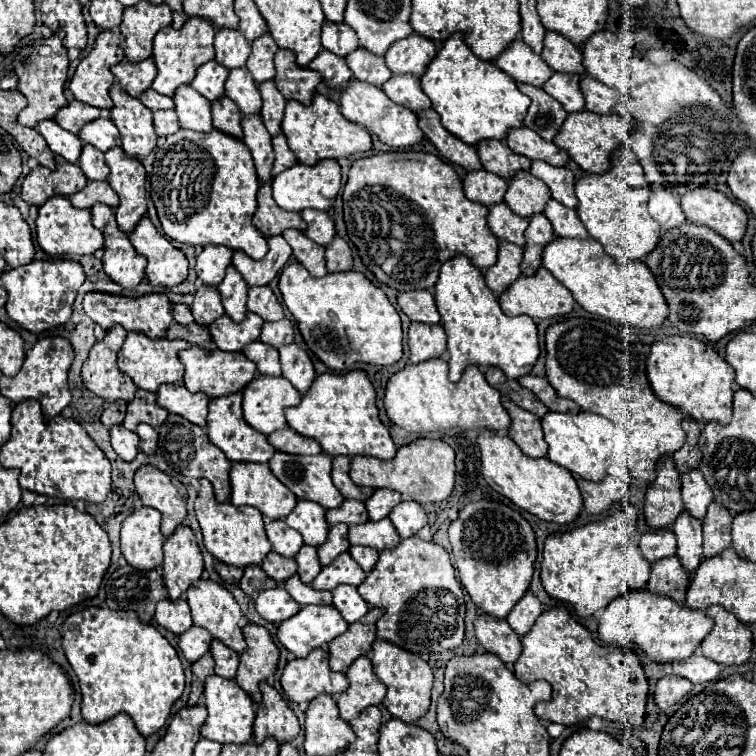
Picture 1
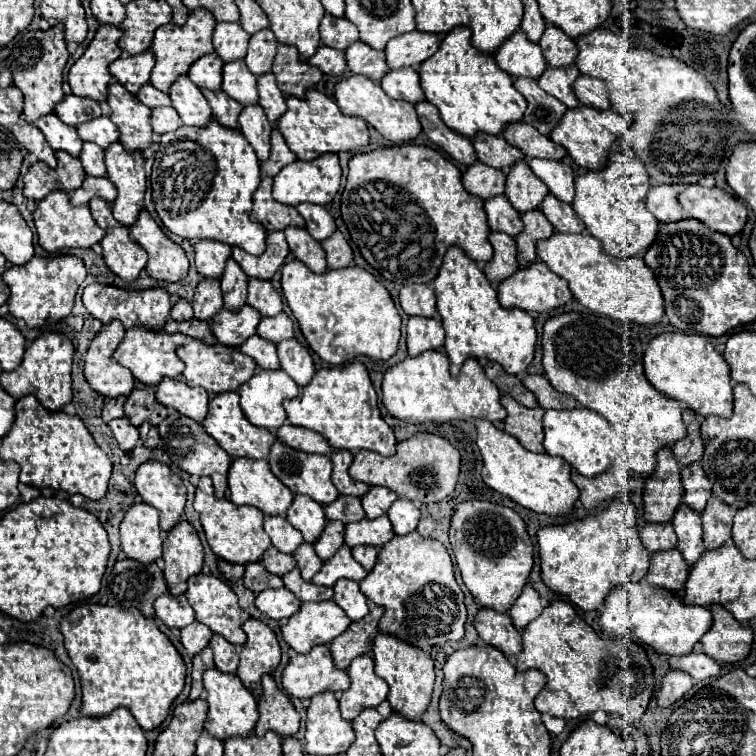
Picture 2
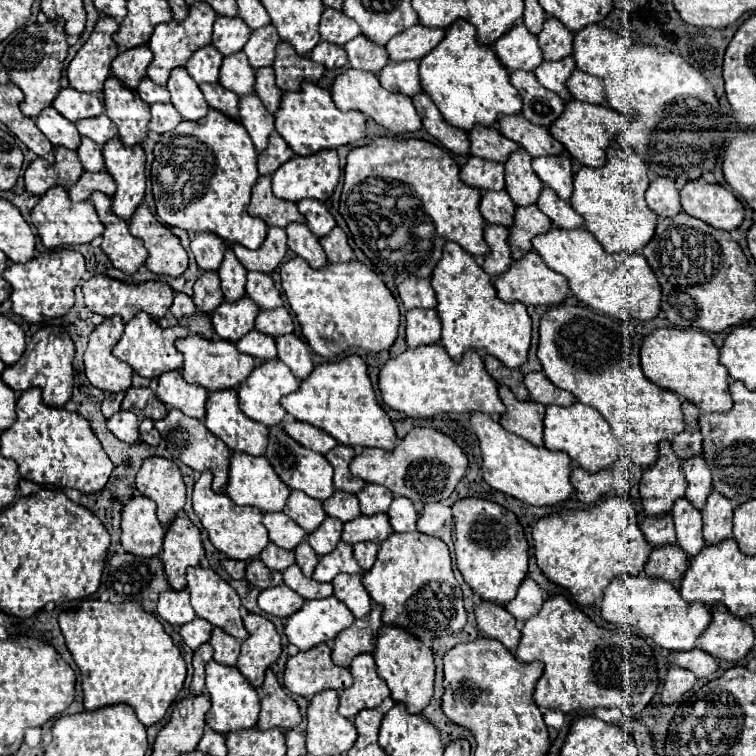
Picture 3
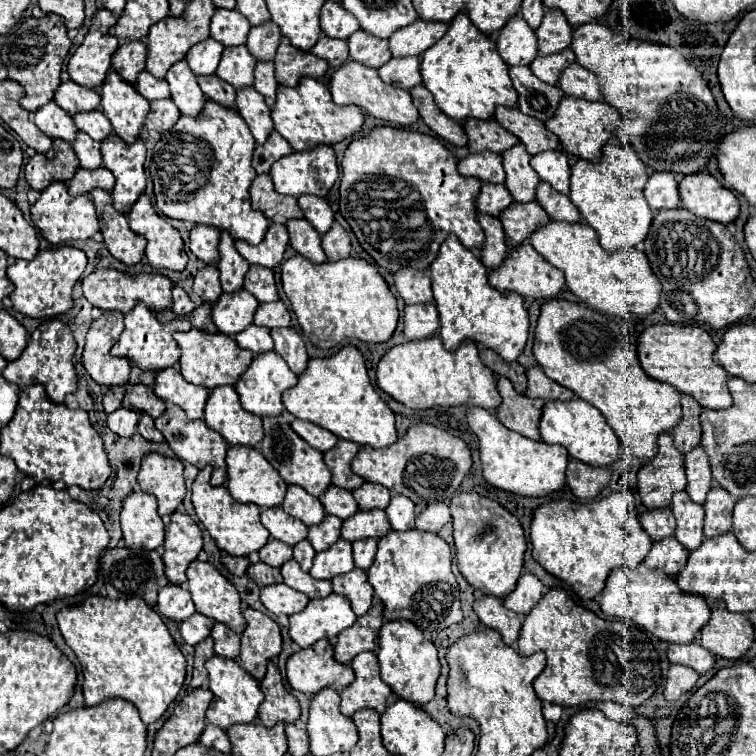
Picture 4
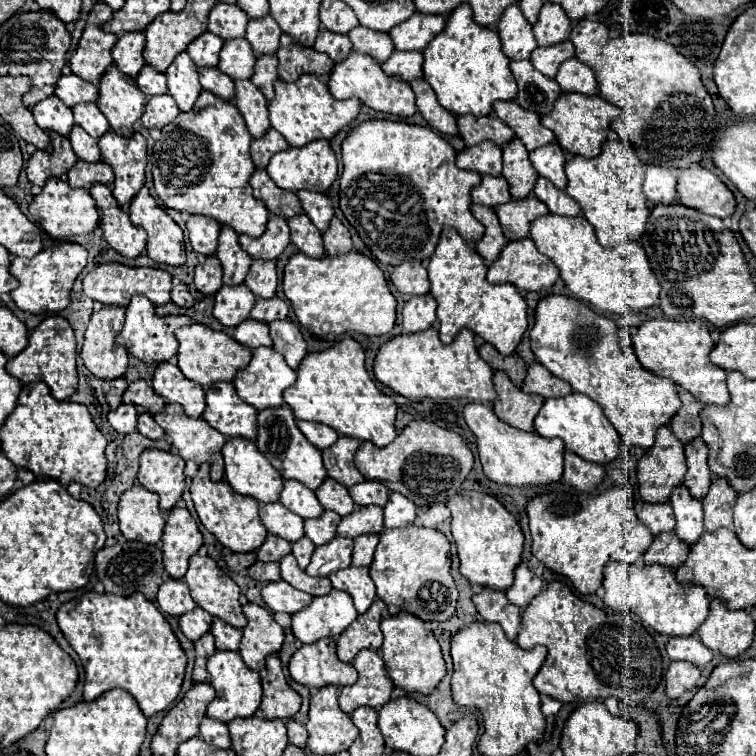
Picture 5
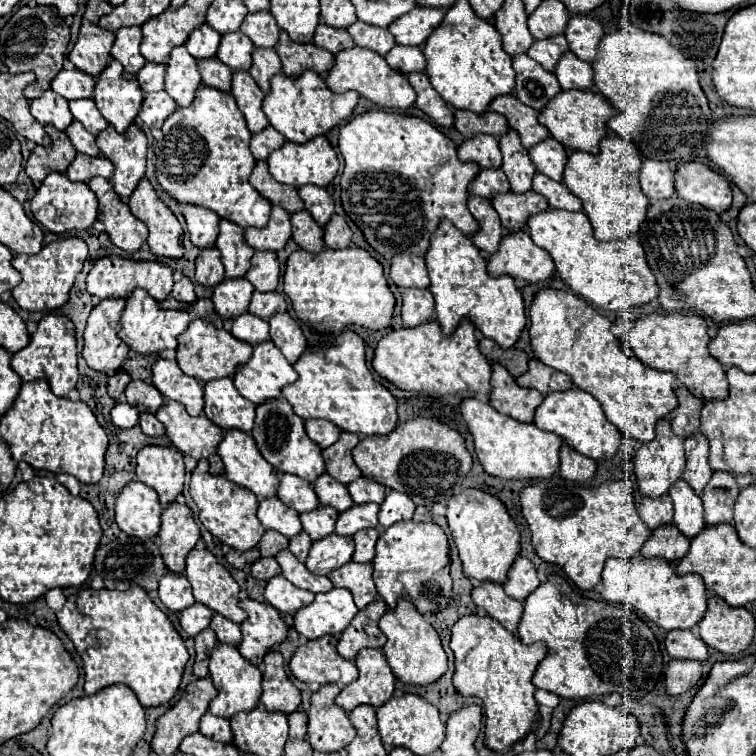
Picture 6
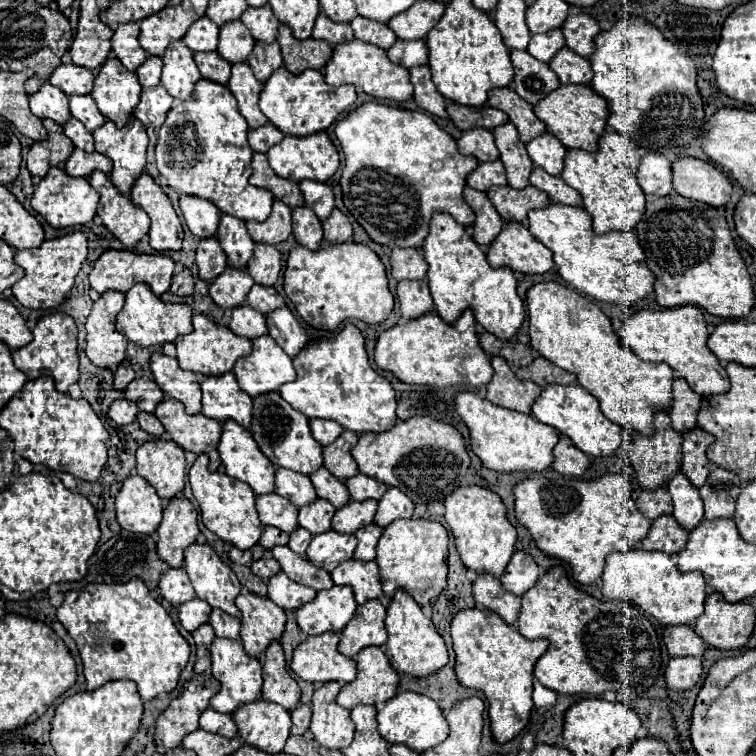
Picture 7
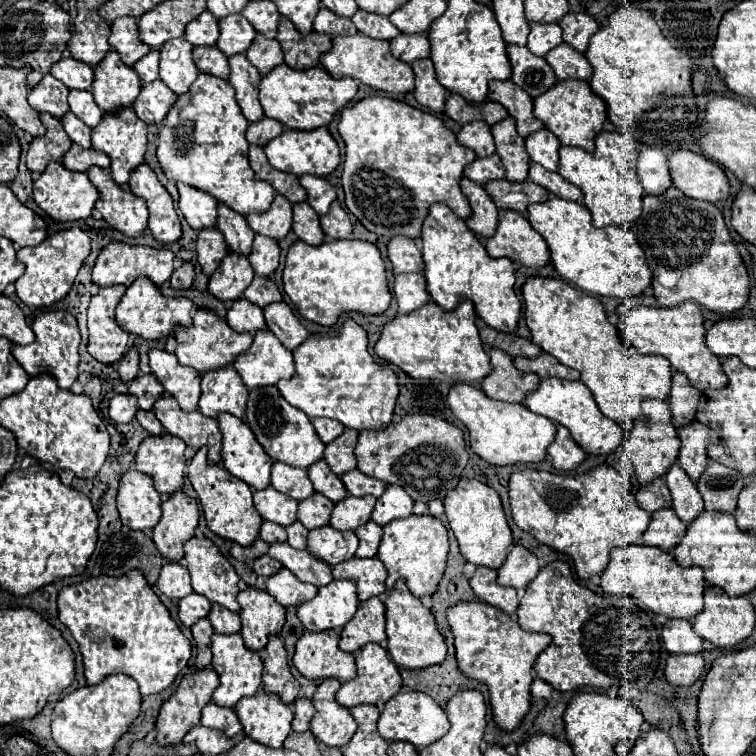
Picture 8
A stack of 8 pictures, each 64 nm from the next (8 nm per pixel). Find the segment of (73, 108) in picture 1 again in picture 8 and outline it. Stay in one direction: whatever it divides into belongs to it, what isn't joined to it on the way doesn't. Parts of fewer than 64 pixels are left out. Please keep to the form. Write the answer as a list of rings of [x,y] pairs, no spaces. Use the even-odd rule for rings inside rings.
[[[62,58],[58,64],[52,66],[50,74],[66,84],[70,90],[90,90],[94,82],[94,72],[88,64],[76,62],[74,58]]]

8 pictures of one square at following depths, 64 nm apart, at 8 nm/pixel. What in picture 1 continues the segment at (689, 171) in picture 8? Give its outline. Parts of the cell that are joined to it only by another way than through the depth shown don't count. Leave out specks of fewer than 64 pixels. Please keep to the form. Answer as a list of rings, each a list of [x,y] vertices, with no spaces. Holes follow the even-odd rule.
[[[712,188],[688,190],[682,196],[682,210],[688,222],[708,226],[732,244],[742,240],[748,226],[746,210]]]

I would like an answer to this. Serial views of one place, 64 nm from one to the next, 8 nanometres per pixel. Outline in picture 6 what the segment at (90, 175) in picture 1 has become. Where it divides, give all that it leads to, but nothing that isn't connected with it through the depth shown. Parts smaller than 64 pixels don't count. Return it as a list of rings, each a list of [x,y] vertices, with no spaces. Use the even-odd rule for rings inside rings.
[[[74,120],[74,122],[68,126],[66,134],[68,134],[72,146],[76,148],[76,152],[86,154],[86,156],[98,156],[98,154],[100,154],[98,146],[96,146],[96,138],[94,138],[90,132],[86,132],[86,128],[84,128],[80,122]]]

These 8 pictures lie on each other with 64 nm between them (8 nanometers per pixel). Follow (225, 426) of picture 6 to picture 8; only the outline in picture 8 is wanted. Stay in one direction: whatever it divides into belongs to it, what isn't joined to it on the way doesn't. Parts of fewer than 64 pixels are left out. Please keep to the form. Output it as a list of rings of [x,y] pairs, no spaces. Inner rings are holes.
[[[232,366],[212,370],[202,376],[200,412],[204,416],[218,418],[218,414],[228,412],[244,420],[246,400],[248,388],[244,388],[240,374]]]

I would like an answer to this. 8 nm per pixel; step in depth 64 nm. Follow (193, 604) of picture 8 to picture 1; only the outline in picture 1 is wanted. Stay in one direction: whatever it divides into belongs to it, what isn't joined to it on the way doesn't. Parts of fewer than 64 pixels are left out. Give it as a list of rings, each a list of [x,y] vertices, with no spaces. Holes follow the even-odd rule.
[[[192,626],[188,632],[184,632],[184,634],[180,636],[178,646],[180,646],[184,658],[194,664],[196,660],[200,660],[200,658],[210,650],[210,642],[212,642],[210,632],[206,632],[204,628]]]

